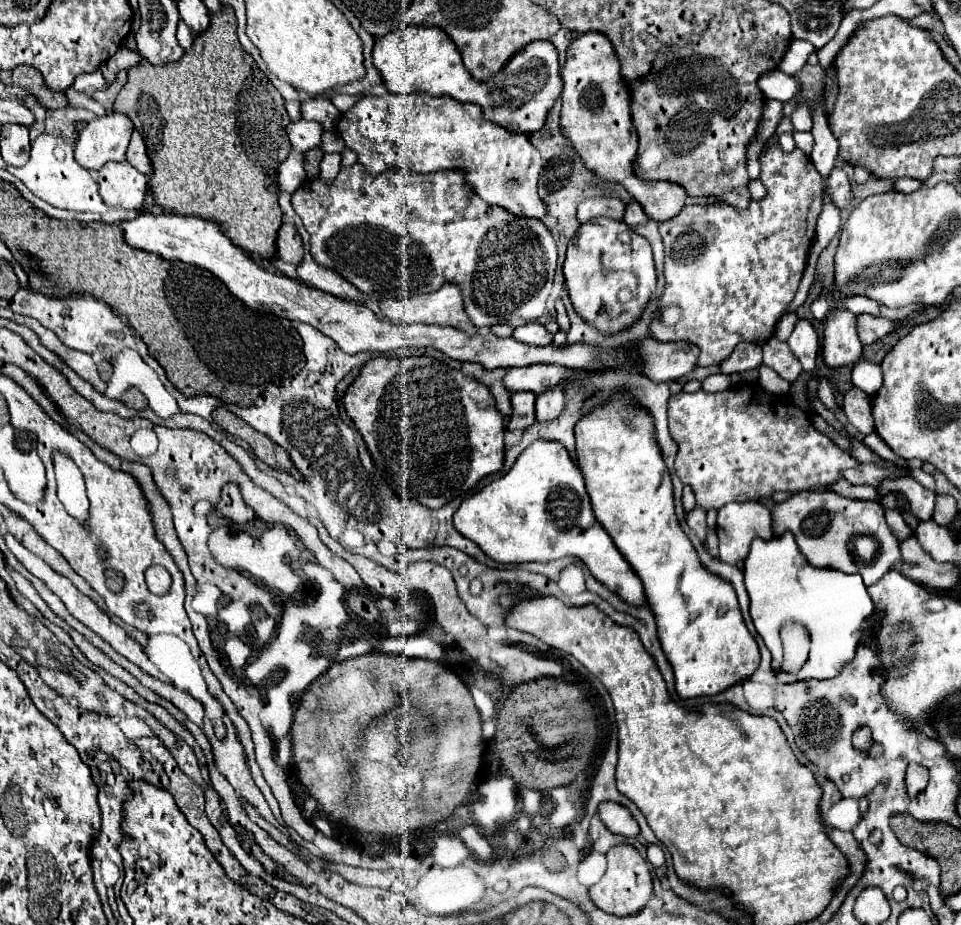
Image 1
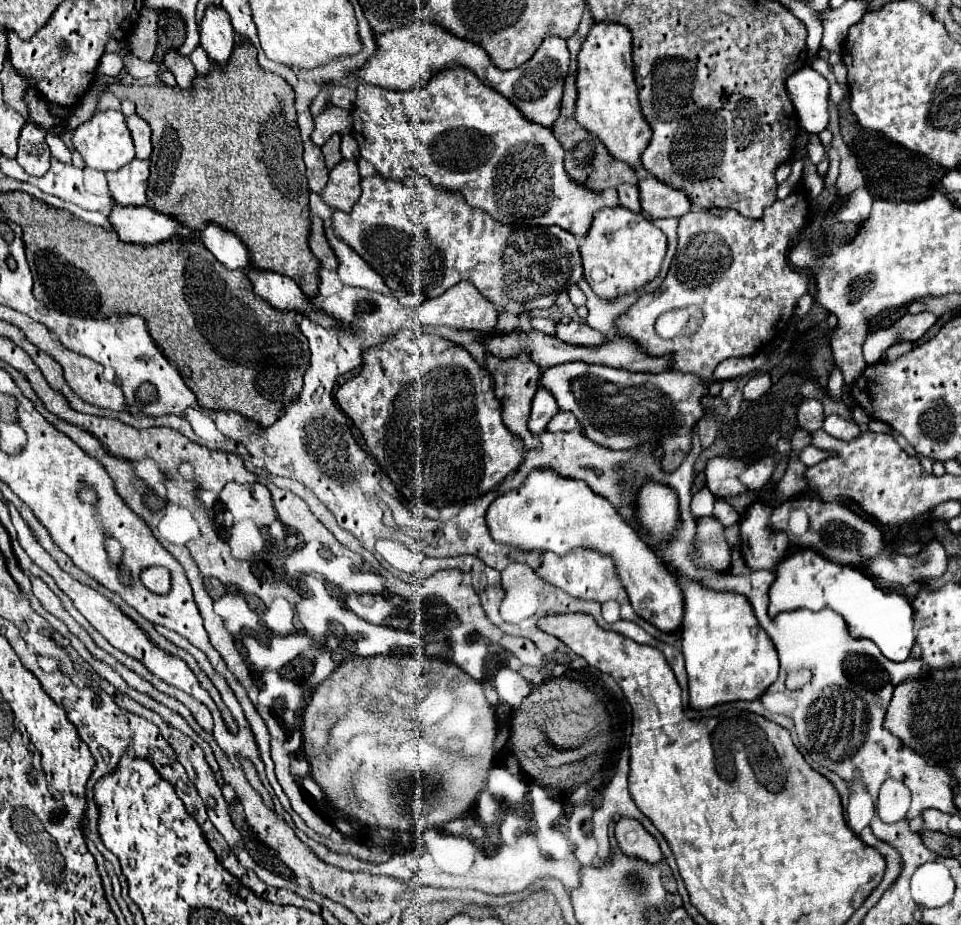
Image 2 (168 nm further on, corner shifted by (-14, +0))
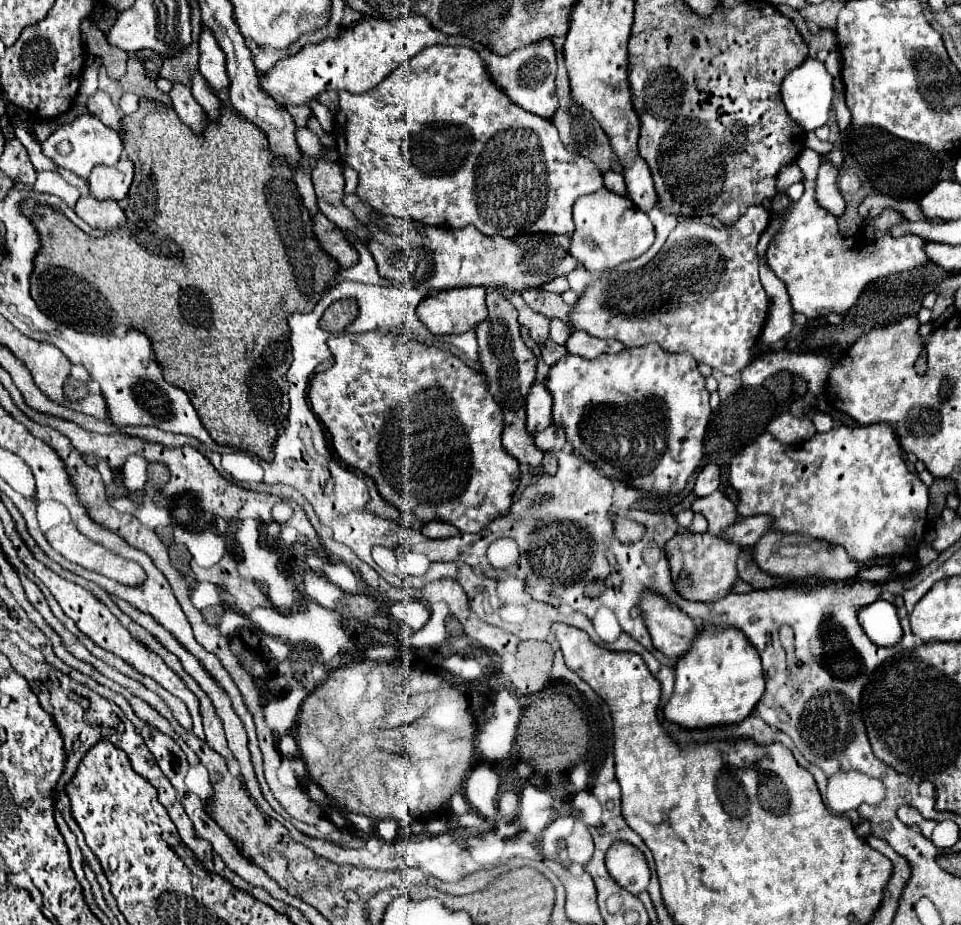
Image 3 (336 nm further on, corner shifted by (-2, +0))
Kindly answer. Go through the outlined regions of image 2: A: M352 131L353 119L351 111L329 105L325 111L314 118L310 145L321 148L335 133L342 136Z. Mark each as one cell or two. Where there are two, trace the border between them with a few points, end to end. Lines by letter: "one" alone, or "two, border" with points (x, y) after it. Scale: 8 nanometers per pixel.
A: one

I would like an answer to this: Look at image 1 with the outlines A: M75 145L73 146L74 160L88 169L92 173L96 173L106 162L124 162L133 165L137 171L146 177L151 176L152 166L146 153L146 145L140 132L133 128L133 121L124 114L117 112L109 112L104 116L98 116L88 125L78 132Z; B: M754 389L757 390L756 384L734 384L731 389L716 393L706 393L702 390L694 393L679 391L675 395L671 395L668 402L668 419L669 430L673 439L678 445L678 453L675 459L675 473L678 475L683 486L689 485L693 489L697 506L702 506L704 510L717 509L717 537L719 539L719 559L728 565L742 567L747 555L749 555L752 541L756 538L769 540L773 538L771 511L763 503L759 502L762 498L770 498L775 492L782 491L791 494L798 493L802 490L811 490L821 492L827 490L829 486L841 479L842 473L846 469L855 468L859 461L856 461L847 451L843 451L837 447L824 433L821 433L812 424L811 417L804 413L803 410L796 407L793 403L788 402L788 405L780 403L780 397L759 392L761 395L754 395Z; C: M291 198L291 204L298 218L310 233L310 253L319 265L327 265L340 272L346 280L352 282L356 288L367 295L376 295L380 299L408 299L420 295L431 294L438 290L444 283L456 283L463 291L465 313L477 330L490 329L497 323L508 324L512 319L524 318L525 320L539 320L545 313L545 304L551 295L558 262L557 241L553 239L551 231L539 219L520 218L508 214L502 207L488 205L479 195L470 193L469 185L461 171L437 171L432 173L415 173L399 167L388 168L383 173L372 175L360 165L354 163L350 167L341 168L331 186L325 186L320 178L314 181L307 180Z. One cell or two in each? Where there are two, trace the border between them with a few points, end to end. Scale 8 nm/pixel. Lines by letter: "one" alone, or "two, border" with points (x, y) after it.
A: two, border (132, 127), (124, 155), (125, 159)
B: two, border (759, 500), (732, 501), (717, 509)
C: one

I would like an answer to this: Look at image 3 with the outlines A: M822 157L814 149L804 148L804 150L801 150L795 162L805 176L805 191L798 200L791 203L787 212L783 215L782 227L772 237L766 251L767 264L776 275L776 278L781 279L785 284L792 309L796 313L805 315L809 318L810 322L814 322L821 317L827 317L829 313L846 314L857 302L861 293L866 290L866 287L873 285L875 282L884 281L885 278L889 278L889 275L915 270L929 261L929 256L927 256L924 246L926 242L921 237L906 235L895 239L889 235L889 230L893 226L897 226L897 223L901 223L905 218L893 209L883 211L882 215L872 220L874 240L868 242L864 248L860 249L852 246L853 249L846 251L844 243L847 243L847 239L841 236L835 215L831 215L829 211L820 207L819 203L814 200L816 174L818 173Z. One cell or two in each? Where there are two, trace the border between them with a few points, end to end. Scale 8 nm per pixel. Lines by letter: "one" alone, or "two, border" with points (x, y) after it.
A: one

